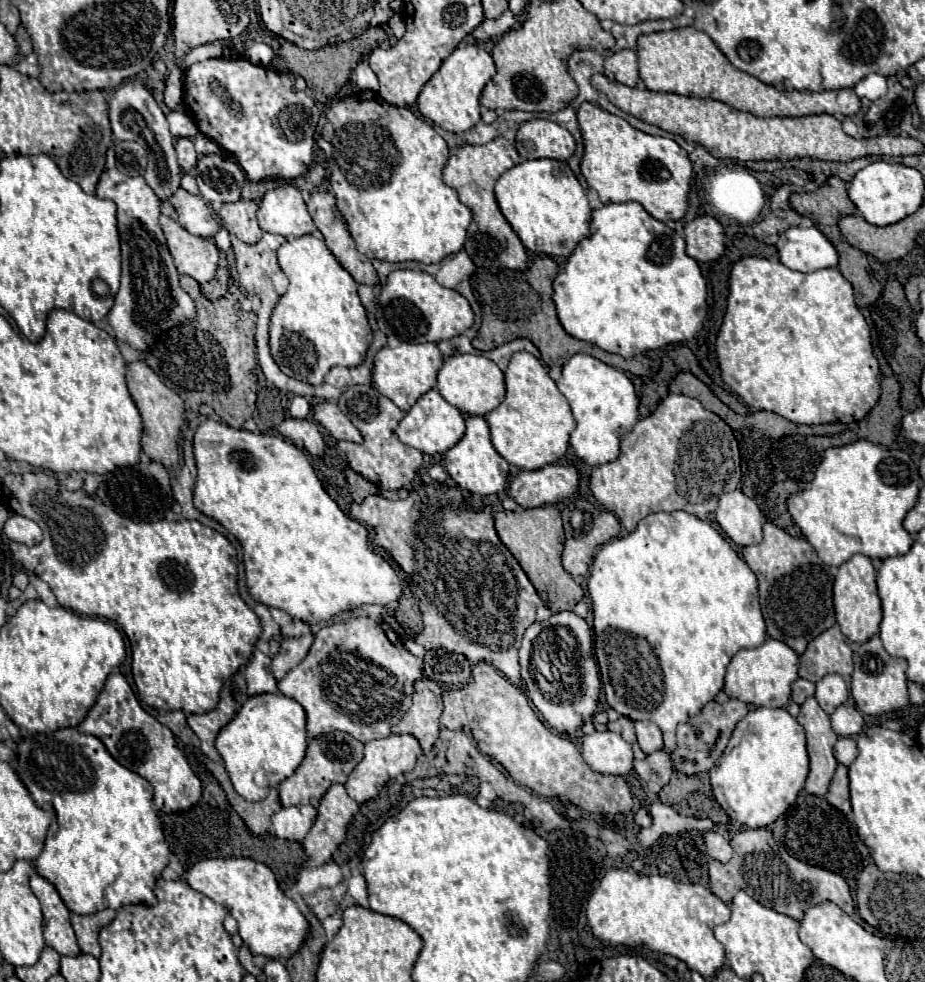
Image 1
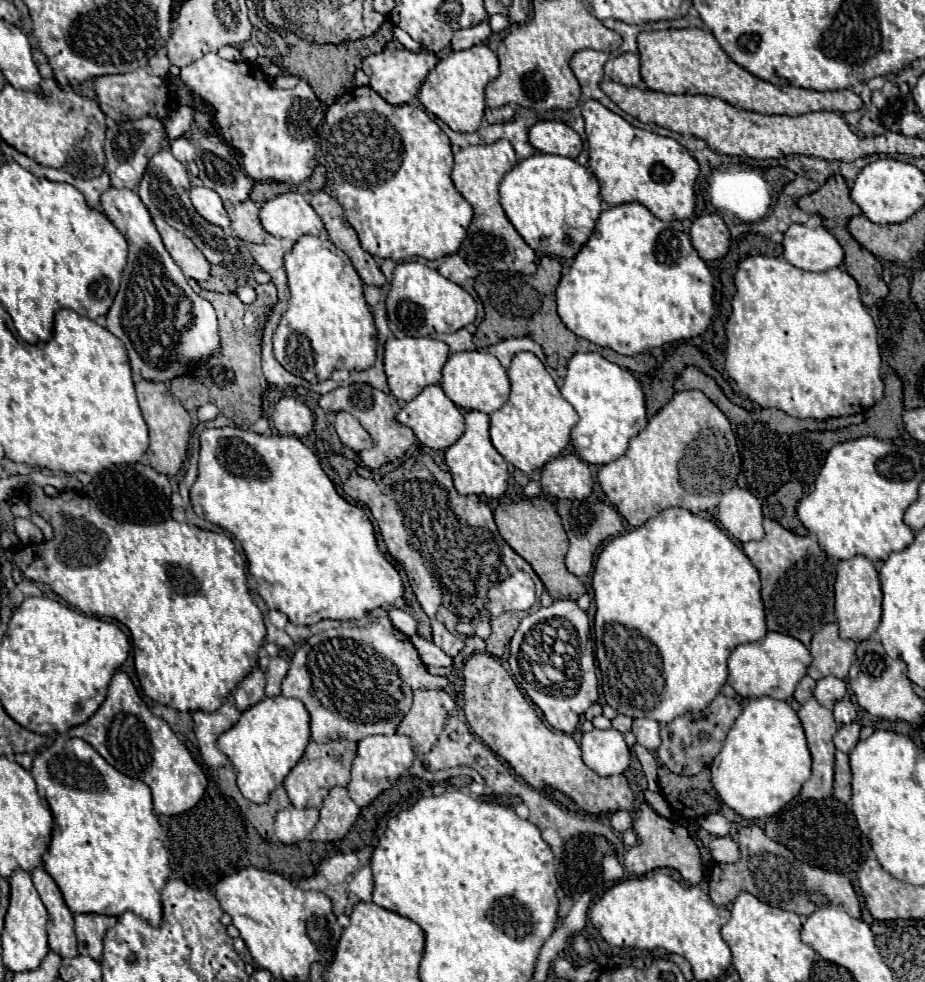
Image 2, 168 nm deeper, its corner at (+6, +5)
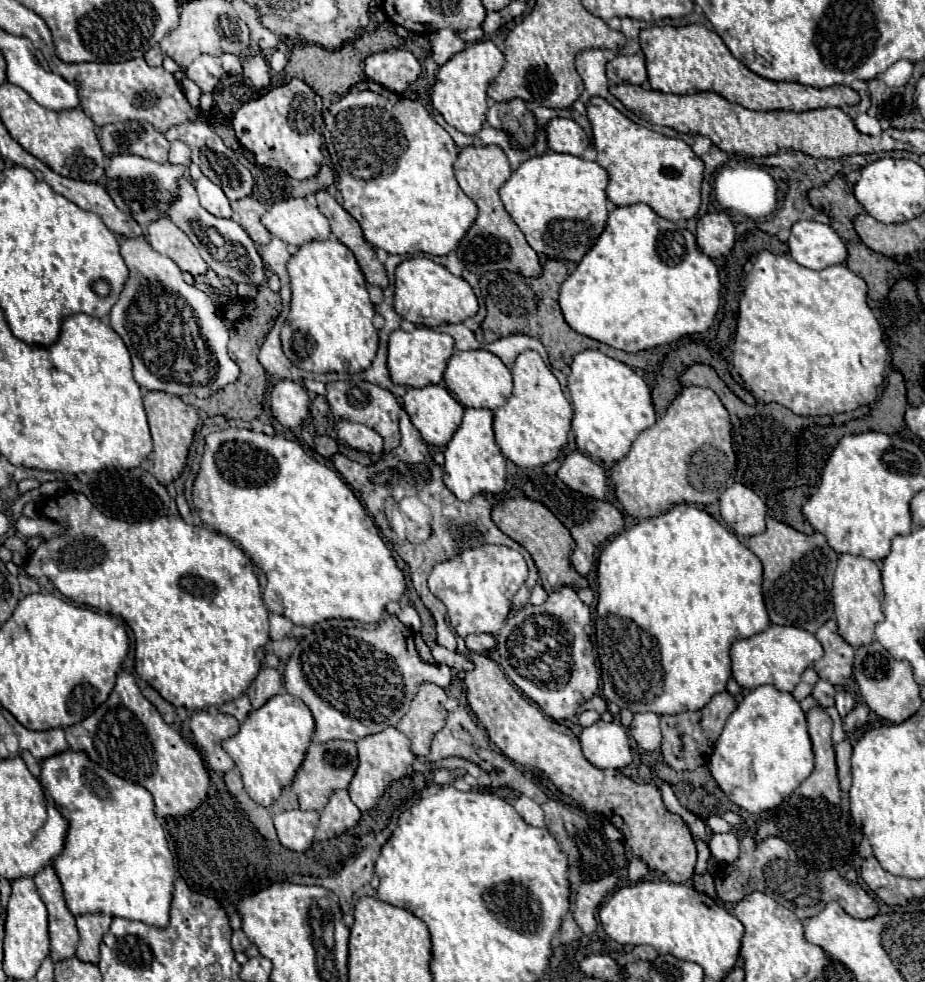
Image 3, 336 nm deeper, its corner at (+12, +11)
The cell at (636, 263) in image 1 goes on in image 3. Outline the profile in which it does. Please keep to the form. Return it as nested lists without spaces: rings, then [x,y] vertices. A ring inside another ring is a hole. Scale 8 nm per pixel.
[[[646,204],[616,208],[598,244],[580,260],[578,268],[560,288],[560,308],[572,330],[626,352],[640,352],[670,344],[686,334],[698,334],[712,326],[720,308],[720,274],[716,264],[698,248],[696,236],[660,218]]]

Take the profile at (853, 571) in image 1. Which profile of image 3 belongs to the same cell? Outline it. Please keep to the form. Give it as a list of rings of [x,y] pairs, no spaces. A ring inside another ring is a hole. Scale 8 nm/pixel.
[[[842,554],[838,558],[838,566],[834,574],[832,600],[834,600],[838,632],[850,646],[858,648],[858,646],[866,646],[874,642],[874,626],[884,620],[880,598],[882,598],[882,578],[880,578],[880,568],[876,566],[876,562],[862,556]]]

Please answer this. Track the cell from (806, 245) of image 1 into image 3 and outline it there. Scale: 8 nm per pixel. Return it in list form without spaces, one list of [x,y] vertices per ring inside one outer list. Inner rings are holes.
[[[800,220],[792,226],[788,240],[790,256],[812,270],[824,270],[834,264],[844,264],[846,246],[836,230],[822,222]]]

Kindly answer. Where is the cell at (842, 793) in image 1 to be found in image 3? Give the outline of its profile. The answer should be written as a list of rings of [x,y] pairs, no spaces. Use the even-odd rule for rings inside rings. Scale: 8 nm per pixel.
[[[848,740],[834,744],[836,748],[836,764],[838,764],[838,780],[840,780],[840,788],[842,792],[850,790],[852,784],[852,774],[850,774],[850,756],[852,756],[852,746]]]

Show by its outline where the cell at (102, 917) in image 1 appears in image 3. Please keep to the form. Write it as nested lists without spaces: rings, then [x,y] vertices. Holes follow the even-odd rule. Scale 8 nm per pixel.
[[[82,914],[76,916],[76,926],[80,932],[80,946],[76,950],[76,958],[82,962],[98,964],[100,960],[100,942],[104,934],[110,930],[112,918],[106,914]]]

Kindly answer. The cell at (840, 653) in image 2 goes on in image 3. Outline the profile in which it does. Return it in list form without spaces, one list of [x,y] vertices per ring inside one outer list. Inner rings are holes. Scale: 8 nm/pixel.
[[[828,620],[816,632],[820,644],[824,646],[824,656],[812,666],[818,676],[834,686],[844,684],[852,676],[854,648],[838,634],[836,620]]]

